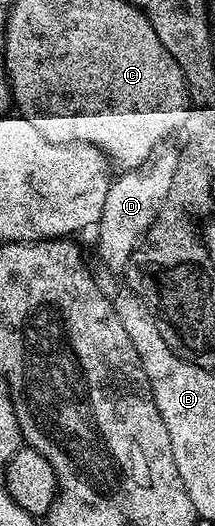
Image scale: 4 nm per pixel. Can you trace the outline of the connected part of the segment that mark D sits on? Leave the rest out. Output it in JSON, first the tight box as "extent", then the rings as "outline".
{"extent":[97,143,180,271],"outline":[[[171,143],[161,144],[142,167],[120,172],[112,180],[109,195],[105,195],[105,211],[101,211],[97,226],[99,257],[108,270],[119,271],[127,266],[133,251],[157,219],[165,195],[169,195],[169,186],[173,184],[173,171],[177,171],[179,155],[180,150],[174,149]]]}

